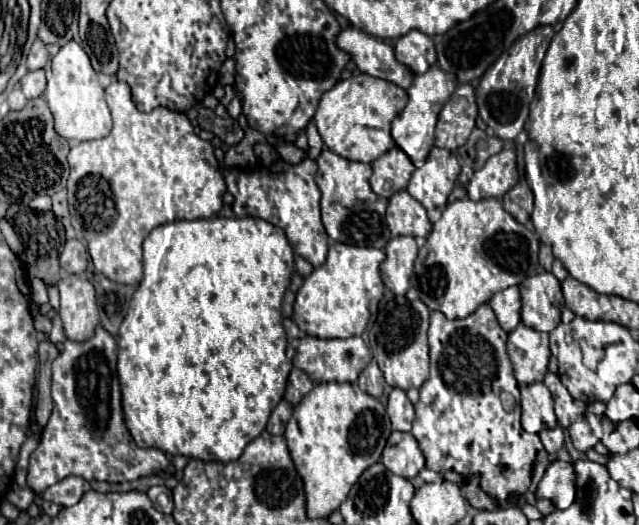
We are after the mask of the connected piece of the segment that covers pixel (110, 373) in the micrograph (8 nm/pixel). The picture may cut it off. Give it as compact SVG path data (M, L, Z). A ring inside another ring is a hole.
M96 328L96 334L84 342L64 340L64 350L52 362L52 416L42 432L38 448L30 456L30 468L26 484L34 494L42 494L46 488L56 484L66 476L80 476L84 480L106 480L106 482L132 482L142 476L156 474L170 466L170 460L164 452L156 448L138 448L124 428L122 404L120 404L120 386L116 376L116 340L102 328ZM118 446L130 446L130 458L124 460L122 452L116 452Z

